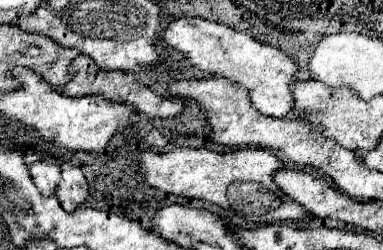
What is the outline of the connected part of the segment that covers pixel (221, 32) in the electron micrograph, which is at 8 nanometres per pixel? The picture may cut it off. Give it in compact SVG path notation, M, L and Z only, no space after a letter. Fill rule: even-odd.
M189 16L171 20L169 26L163 30L161 40L165 42L165 46L183 54L183 58L189 60L193 68L227 78L233 84L237 82L237 86L247 88L251 106L261 114L283 118L287 112L291 112L293 96L289 94L287 84L295 80L297 64L279 48L261 44L259 40L253 40L249 34L231 30L229 26Z

